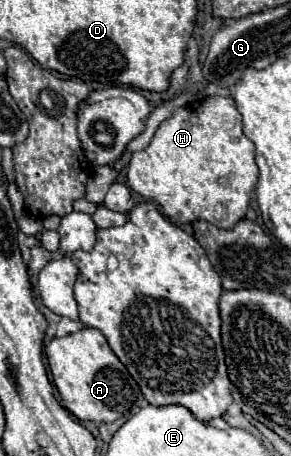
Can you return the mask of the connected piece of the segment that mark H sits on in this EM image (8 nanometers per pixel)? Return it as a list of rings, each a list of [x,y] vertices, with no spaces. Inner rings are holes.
[[[210,96],[194,106],[178,108],[168,120],[164,120],[148,148],[134,152],[128,166],[128,186],[164,208],[164,214],[174,224],[192,224],[196,220],[206,220],[218,228],[230,230],[238,220],[246,216],[250,206],[252,190],[258,182],[258,166],[254,162],[254,142],[242,132],[242,116],[236,110],[234,98]]]

